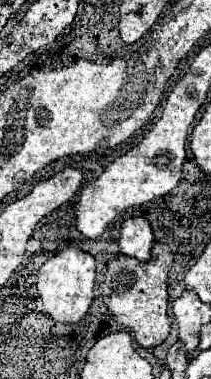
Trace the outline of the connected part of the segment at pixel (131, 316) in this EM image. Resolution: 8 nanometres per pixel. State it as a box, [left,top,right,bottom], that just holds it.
[103,243,173,347]

